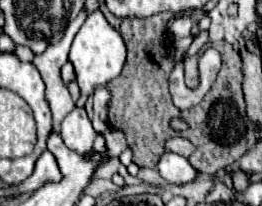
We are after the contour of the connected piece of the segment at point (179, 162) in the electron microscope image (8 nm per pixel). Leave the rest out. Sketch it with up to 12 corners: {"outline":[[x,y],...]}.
{"outline":[[165,153],[157,165],[171,185],[197,179],[197,169],[181,155]]}

